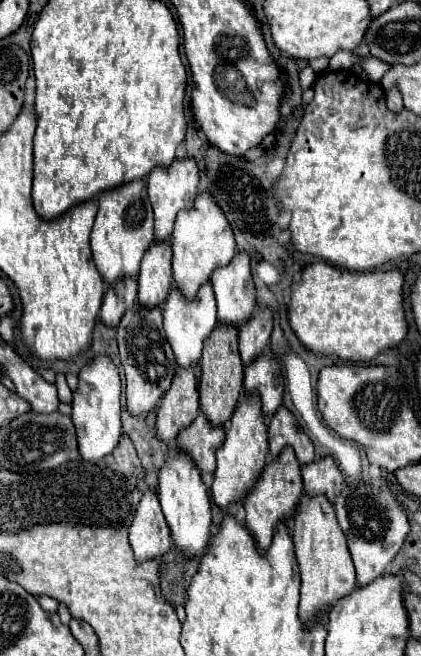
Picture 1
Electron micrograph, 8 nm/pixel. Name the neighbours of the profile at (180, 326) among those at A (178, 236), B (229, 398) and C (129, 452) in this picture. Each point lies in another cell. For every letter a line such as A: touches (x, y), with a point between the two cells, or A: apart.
A: touches (183, 292)
B: touches (204, 342)
C: apart

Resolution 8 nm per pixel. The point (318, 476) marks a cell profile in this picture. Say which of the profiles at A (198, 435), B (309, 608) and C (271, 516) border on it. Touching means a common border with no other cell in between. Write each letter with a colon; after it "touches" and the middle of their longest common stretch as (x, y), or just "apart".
A: apart
B: touches (319, 493)
C: touches (302, 478)

